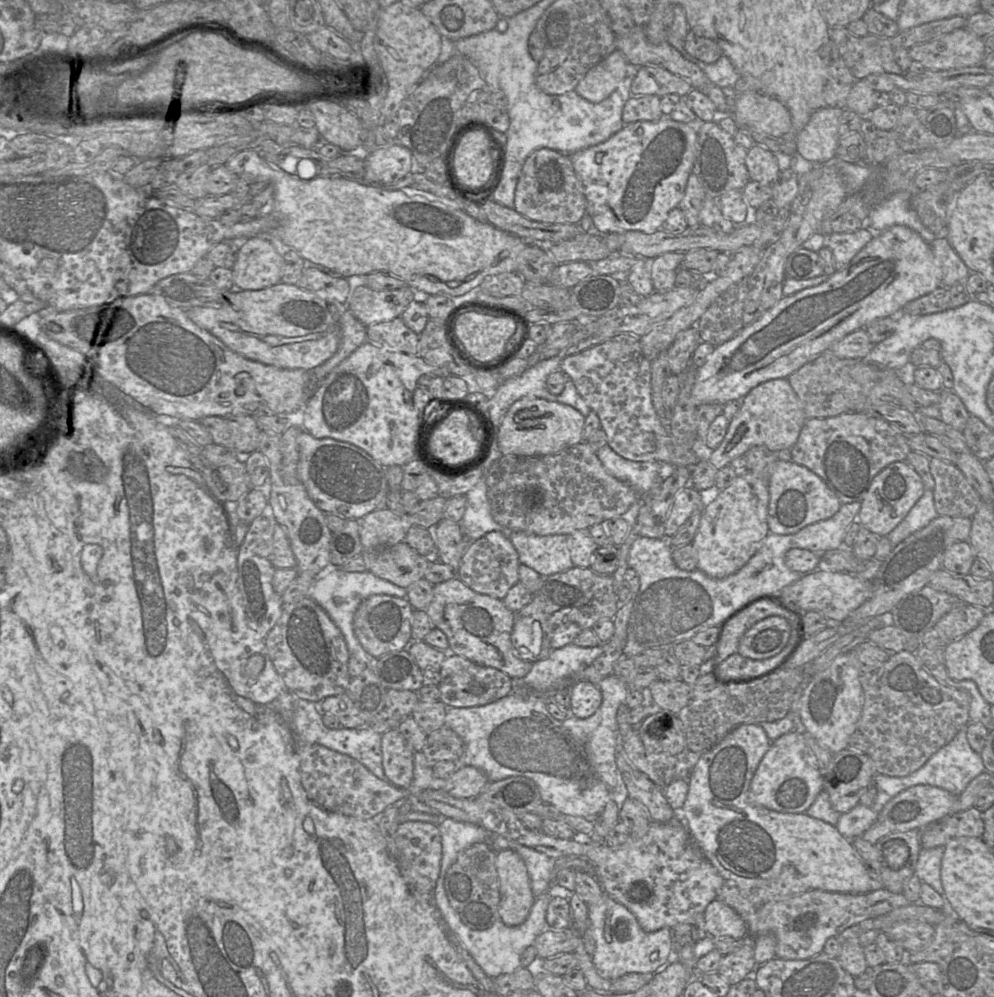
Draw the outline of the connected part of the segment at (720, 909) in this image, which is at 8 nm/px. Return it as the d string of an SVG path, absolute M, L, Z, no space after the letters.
M720 900L712 901L704 913L705 929L713 939L748 937L748 927L744 919L730 906Z

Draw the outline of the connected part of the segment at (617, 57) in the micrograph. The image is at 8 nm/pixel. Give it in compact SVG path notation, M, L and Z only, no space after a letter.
M614 50L585 74L574 91L589 102L602 102L627 76L627 64L623 54Z

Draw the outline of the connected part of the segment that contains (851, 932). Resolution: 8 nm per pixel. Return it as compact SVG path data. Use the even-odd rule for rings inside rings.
M856 924L845 929L837 937L840 944L840 953L837 958L842 968L853 977L856 977L868 968L864 949L859 942L863 926Z

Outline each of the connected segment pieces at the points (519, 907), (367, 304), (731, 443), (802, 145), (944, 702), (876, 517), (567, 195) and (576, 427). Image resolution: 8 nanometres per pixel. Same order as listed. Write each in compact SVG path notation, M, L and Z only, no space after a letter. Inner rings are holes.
M511 849L497 851L495 864L500 882L500 919L507 926L518 926L527 919L536 899L527 868Z
M367 285L355 286L347 308L366 327L400 317L414 301L414 289L406 286L394 290L374 290Z
M775 379L759 384L742 399L741 408L730 419L725 437L722 443L712 450L709 462L719 470L755 446L774 453L787 453L797 442L806 420L800 399L787 379Z
M822 107L815 111L796 135L796 153L813 163L831 163L838 145L842 108Z
M907 650L890 653L888 660L880 667L860 675L864 703L857 731L869 742L868 756L877 774L905 777L921 768L933 754L950 743L970 723L971 696L964 689L939 682L922 665L915 653Z
M905 461L894 462L879 472L872 480L856 521L879 537L886 537L909 513L925 491L919 474Z
M547 148L533 151L527 157L518 178L514 209L533 221L578 224L586 214L586 198L569 155Z
M524 397L513 403L505 414L498 431L501 453L517 456L557 454L584 441L585 417L571 406L536 397Z

